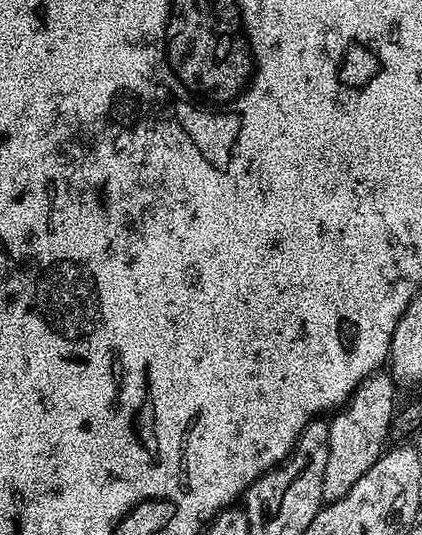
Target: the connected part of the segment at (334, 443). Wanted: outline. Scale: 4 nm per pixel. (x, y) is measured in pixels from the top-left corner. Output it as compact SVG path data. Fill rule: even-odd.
M392 373L372 374L357 386L357 391L349 401L328 419L327 469L323 472L323 496L326 503L347 496L347 492L359 484L363 472L367 472L367 468L371 468L371 464L375 464L375 460L379 460L385 453L389 442L389 425L398 405L397 393L399 387Z

